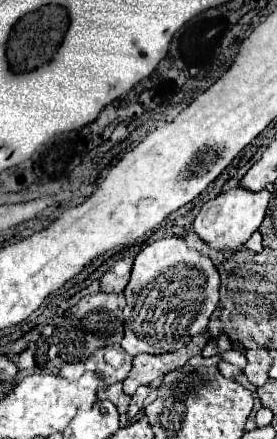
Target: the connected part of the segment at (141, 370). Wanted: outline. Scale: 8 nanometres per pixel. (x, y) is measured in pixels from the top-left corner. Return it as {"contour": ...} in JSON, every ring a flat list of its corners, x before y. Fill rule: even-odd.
{"contour":[[195,336,189,346,177,350,177,352,171,352,171,354,161,354,161,356,151,356,151,354,137,354,133,358,133,368,129,372,129,376,125,378,123,382,123,392,125,394,135,394,135,390,139,386,147,386,151,384,153,380,157,380,159,376,171,372,171,370,177,370,181,366,185,366,185,362,199,354,203,350,203,346,207,344,207,338,205,336]]}

